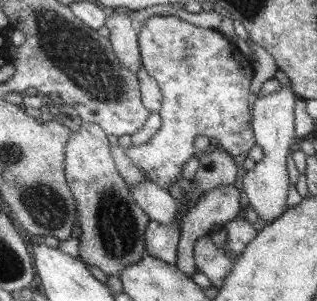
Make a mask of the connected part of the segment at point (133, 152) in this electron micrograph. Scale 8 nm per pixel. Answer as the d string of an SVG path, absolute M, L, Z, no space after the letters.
M153 16L148 18L144 25L141 28L141 32L139 34L139 42L140 42L140 56L143 61L143 65L149 75L157 81L157 85L159 85L159 89L162 92L162 105L160 110L161 116L161 127L159 130L149 139L149 141L144 144L134 146L131 145L128 148L124 148L125 154L131 158L131 160L139 166L142 170L142 173L145 176L149 176L149 181L155 182L155 184L161 186L163 190L169 190L169 186L173 184L173 182L177 182L179 180L179 174L181 174L181 170L183 170L183 166L185 166L185 162L194 156L197 153L197 150L193 148L193 140L195 136L205 135L210 139L217 139L220 144L218 148L226 148L228 154L231 156L239 156L249 154L249 150L256 145L255 133L249 126L247 126L247 122L249 122L249 104L247 104L247 96L249 96L249 84L251 84L251 80L253 80L253 74L255 74L255 70L253 70L253 66L251 66L251 62L237 50L237 46L233 46L223 34L219 34L218 30L207 30L207 28L199 27L193 24L189 24L189 22L185 22L185 20L181 20L181 18L177 18L177 16Z

